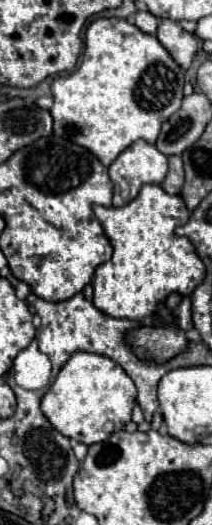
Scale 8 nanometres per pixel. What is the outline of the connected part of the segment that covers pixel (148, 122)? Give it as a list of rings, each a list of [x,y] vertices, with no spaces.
[[[97,18],[87,26],[85,50],[81,66],[69,74],[51,82],[53,92],[53,134],[69,138],[71,142],[91,150],[103,166],[109,166],[127,146],[143,138],[153,144],[159,136],[161,124],[181,106],[185,84],[185,70],[173,60],[157,36],[141,32],[135,24],[119,18]]]

